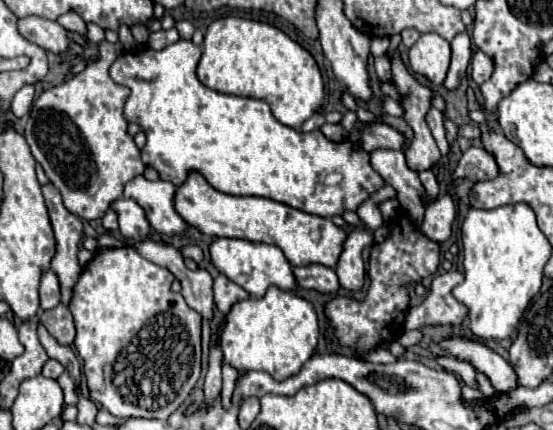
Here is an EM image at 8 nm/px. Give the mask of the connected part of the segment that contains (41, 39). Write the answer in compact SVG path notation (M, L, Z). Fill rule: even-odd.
M25 17L17 23L21 35L29 39L31 43L39 45L45 51L51 51L55 55L65 55L71 49L69 31L61 27L57 21L47 21L41 17Z

